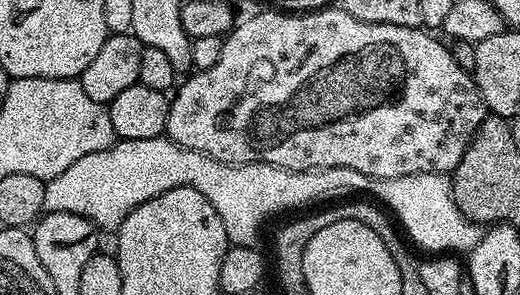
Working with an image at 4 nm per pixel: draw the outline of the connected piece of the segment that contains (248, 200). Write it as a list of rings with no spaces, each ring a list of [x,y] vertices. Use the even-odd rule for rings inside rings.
[[[166,135],[129,141],[116,139],[106,151],[94,151],[94,155],[78,159],[62,175],[47,182],[44,207],[48,213],[73,213],[90,219],[97,230],[115,231],[134,207],[166,191],[174,191],[174,187],[194,187],[194,191],[206,195],[214,211],[218,211],[218,219],[222,219],[232,245],[255,246],[256,232],[267,217],[283,209],[296,209],[339,189],[365,189],[373,193],[377,197],[373,198],[387,206],[399,228],[413,242],[432,249],[424,251],[470,251],[482,236],[481,226],[467,221],[462,211],[458,211],[452,198],[452,182],[443,173],[419,173],[383,181],[349,169],[309,169],[306,173],[296,173],[277,165],[227,165],[210,155],[182,147]]]

